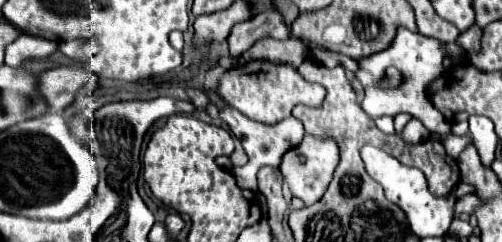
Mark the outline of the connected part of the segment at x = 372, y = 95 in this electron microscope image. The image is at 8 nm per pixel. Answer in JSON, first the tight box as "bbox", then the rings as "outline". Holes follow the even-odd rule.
{"bbox":[357,27,451,135],"outline":[[[401,27],[401,31],[397,31],[397,39],[391,43],[389,49],[381,51],[377,55],[371,55],[369,59],[359,61],[359,65],[361,65],[361,69],[357,71],[357,77],[365,85],[365,99],[363,99],[361,105],[365,107],[365,111],[373,119],[377,119],[381,115],[395,117],[397,113],[411,113],[413,117],[421,119],[431,133],[447,135],[451,131],[451,123],[441,115],[441,111],[437,111],[433,107],[431,101],[427,101],[427,95],[425,95],[427,85],[433,79],[437,79],[439,75],[445,73],[441,41],[439,39],[429,39],[427,35],[411,33],[409,29]],[[387,67],[395,67],[395,69],[401,71],[403,81],[401,81],[399,87],[379,87],[381,81],[385,79],[385,69]]]}

